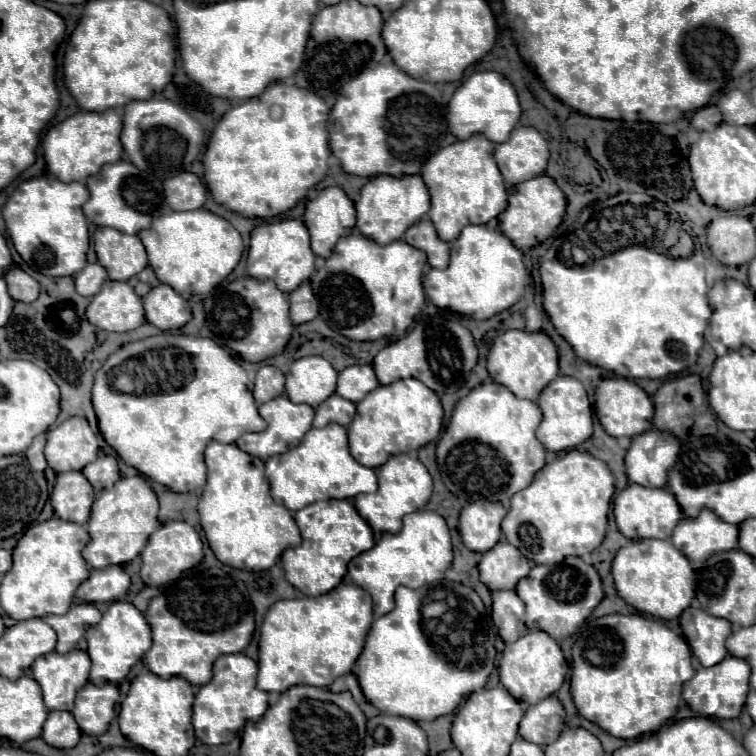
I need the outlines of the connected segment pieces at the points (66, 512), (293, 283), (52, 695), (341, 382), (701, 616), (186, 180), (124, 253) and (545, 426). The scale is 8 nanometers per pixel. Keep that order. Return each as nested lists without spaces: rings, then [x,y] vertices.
[[[65,472],[57,476],[51,494],[51,504],[55,508],[57,518],[85,524],[89,520],[93,500],[95,500],[93,486],[83,476],[83,472]]]
[[[281,220],[275,224],[261,224],[251,232],[247,254],[247,272],[257,280],[273,280],[281,292],[291,292],[307,282],[315,270],[315,254],[309,246],[309,230],[301,220]]]
[[[79,648],[69,654],[49,652],[39,656],[31,672],[43,690],[47,710],[73,710],[77,690],[89,680],[89,668],[89,654]]]
[[[355,364],[355,366],[347,366],[339,374],[337,394],[351,402],[359,402],[361,398],[365,398],[365,394],[369,394],[377,386],[379,386],[379,382],[377,382],[373,366]]]
[[[687,608],[681,614],[679,624],[692,654],[703,667],[715,666],[727,656],[725,638],[731,634],[731,624],[727,620],[711,616],[699,608]]]
[[[181,172],[165,180],[163,192],[171,210],[197,210],[205,204],[205,186],[193,172]]]
[[[97,228],[93,234],[93,244],[95,244],[97,260],[101,266],[105,266],[111,280],[129,280],[147,266],[147,252],[139,236],[129,236],[113,228]]]
[[[557,376],[539,396],[539,408],[543,410],[543,422],[537,428],[539,442],[551,452],[571,450],[583,444],[593,434],[593,412],[583,384],[571,376]]]

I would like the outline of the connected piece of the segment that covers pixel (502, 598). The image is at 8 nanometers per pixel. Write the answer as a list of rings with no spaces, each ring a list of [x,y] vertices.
[[[499,590],[493,592],[493,622],[503,638],[505,644],[513,644],[517,638],[521,638],[519,632],[519,618],[525,604],[519,600],[515,590]]]

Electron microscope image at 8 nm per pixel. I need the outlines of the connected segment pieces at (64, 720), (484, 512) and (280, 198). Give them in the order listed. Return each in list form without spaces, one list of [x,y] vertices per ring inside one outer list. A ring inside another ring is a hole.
[[[49,712],[41,738],[53,748],[73,748],[81,738],[81,730],[71,712]]]
[[[485,498],[467,504],[459,516],[459,534],[463,544],[473,552],[491,550],[501,536],[501,522],[507,510],[499,502]]]
[[[273,82],[261,96],[233,106],[217,122],[203,156],[204,183],[215,202],[245,218],[271,218],[291,210],[327,174],[331,154],[327,118],[329,106],[319,96],[283,82]]]

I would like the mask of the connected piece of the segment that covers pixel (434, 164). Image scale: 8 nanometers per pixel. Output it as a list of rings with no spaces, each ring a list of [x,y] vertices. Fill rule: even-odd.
[[[473,134],[467,140],[449,144],[435,152],[421,168],[423,182],[431,194],[429,216],[437,228],[437,234],[445,242],[453,242],[467,224],[487,224],[491,218],[501,214],[507,206],[507,190],[493,162],[495,144],[483,134]]]

